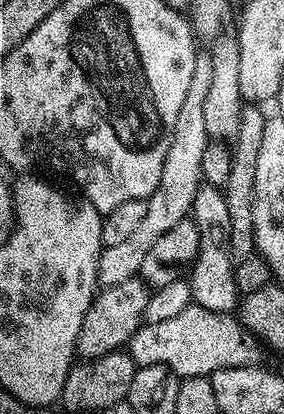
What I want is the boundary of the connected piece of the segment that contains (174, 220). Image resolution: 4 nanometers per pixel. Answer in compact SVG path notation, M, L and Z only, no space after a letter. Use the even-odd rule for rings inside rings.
M201 56L195 64L195 76L191 76L191 88L187 88L183 108L179 108L179 120L173 129L171 148L167 148L167 160L163 160L163 176L159 180L159 188L147 199L147 216L143 216L143 224L139 224L139 228L129 239L104 247L101 251L101 258L97 262L97 281L102 287L123 284L123 280L138 277L143 256L147 256L147 252L155 248L159 236L171 232L171 228L190 217L195 204L195 192L199 192L203 184L203 152L207 152L207 144L211 140L203 120L207 88L211 88L211 60L207 56Z

